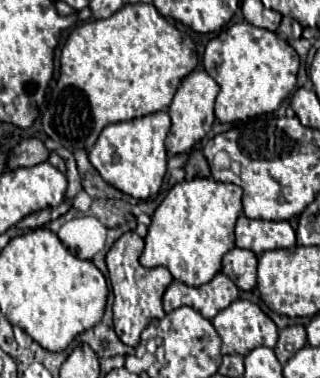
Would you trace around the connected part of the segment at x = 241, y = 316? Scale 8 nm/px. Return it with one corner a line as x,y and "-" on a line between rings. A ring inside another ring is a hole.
245,299
233,301
227,309
217,313
211,319
211,323
221,337
221,353
223,355
235,355
235,353
247,355
255,347
261,347
261,345
275,347
275,343
277,343
277,325
255,303
245,301

